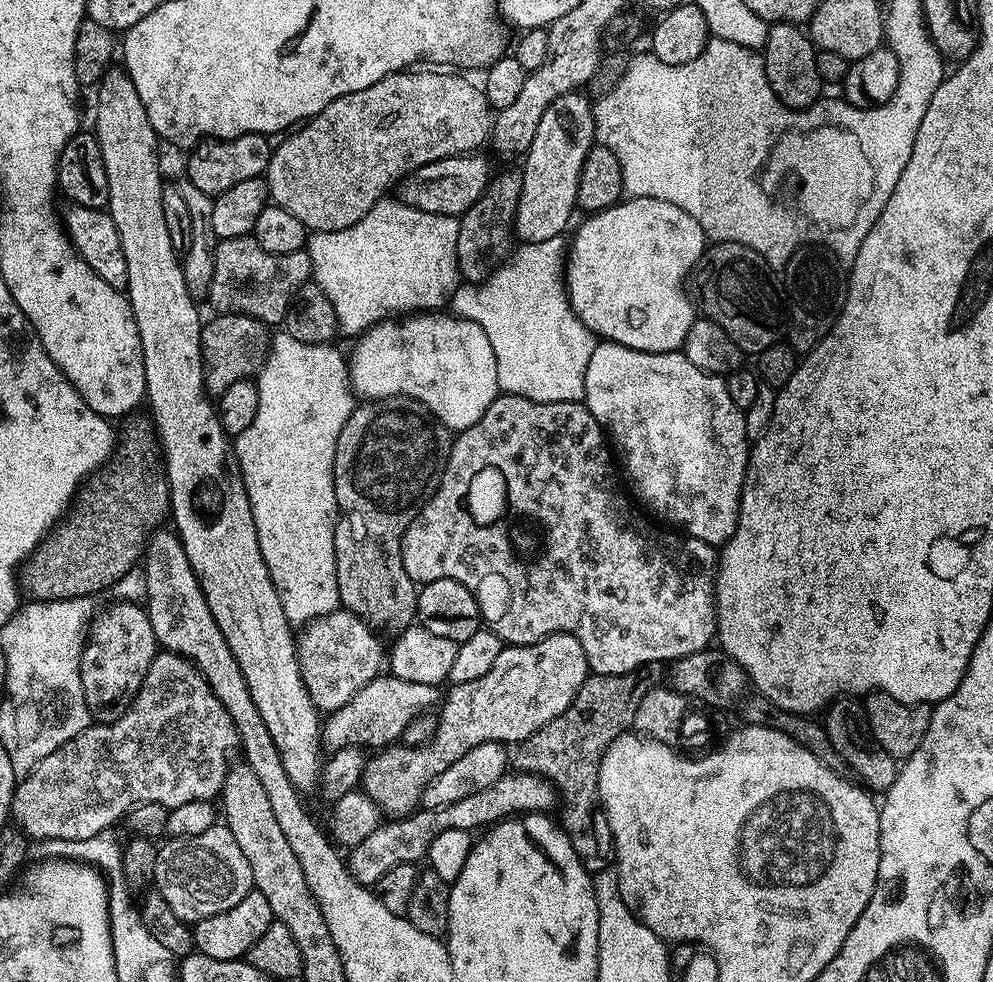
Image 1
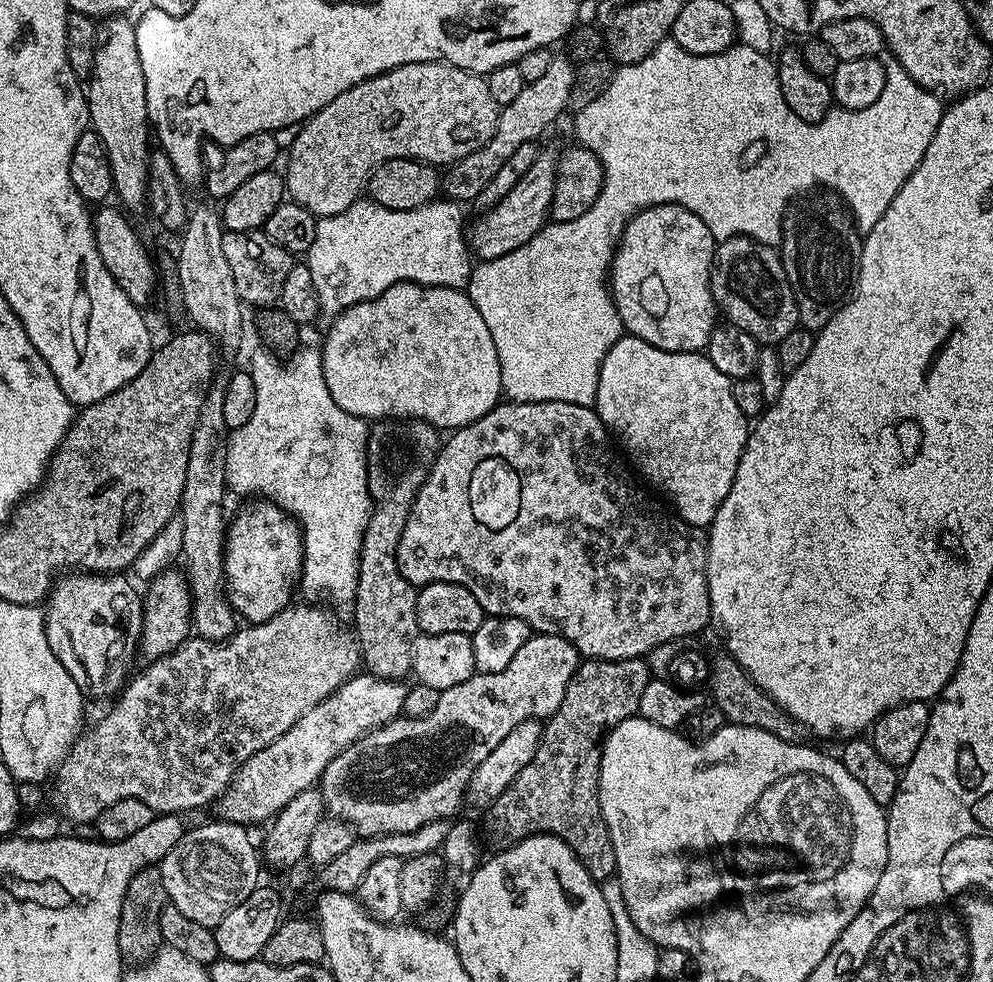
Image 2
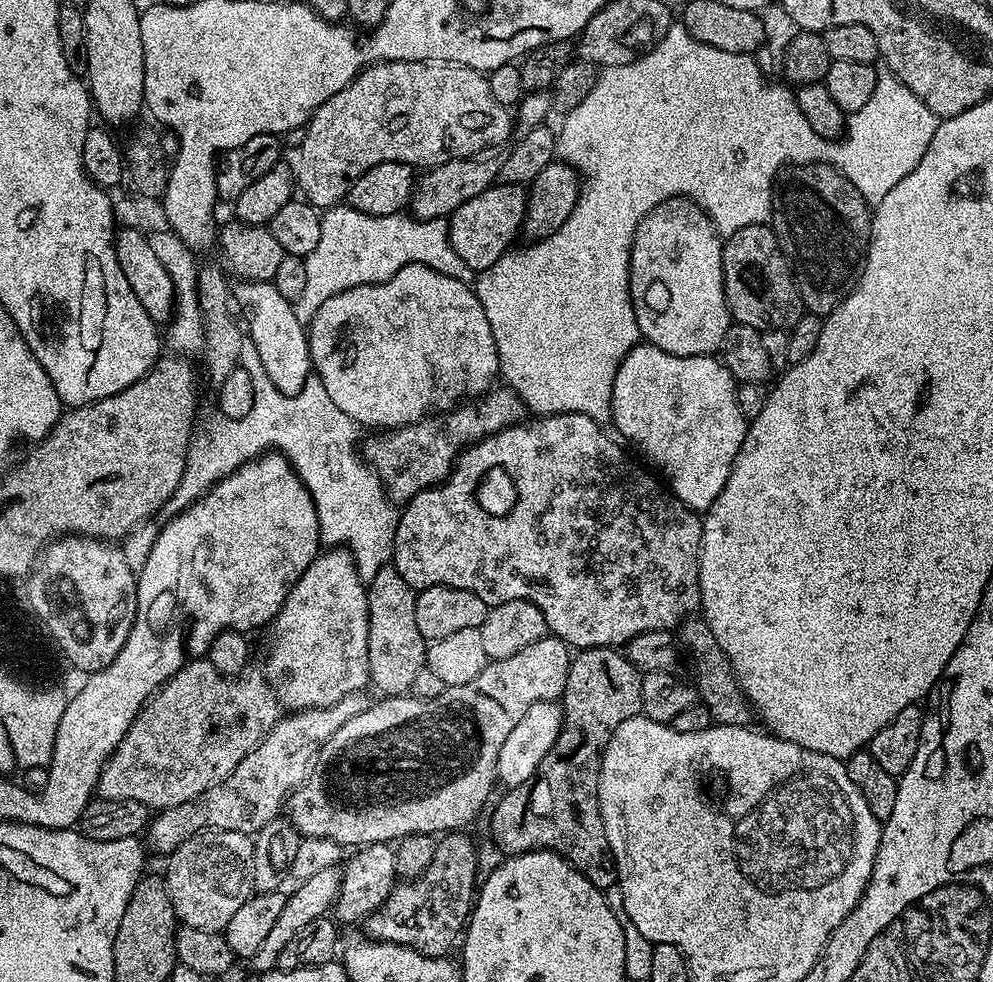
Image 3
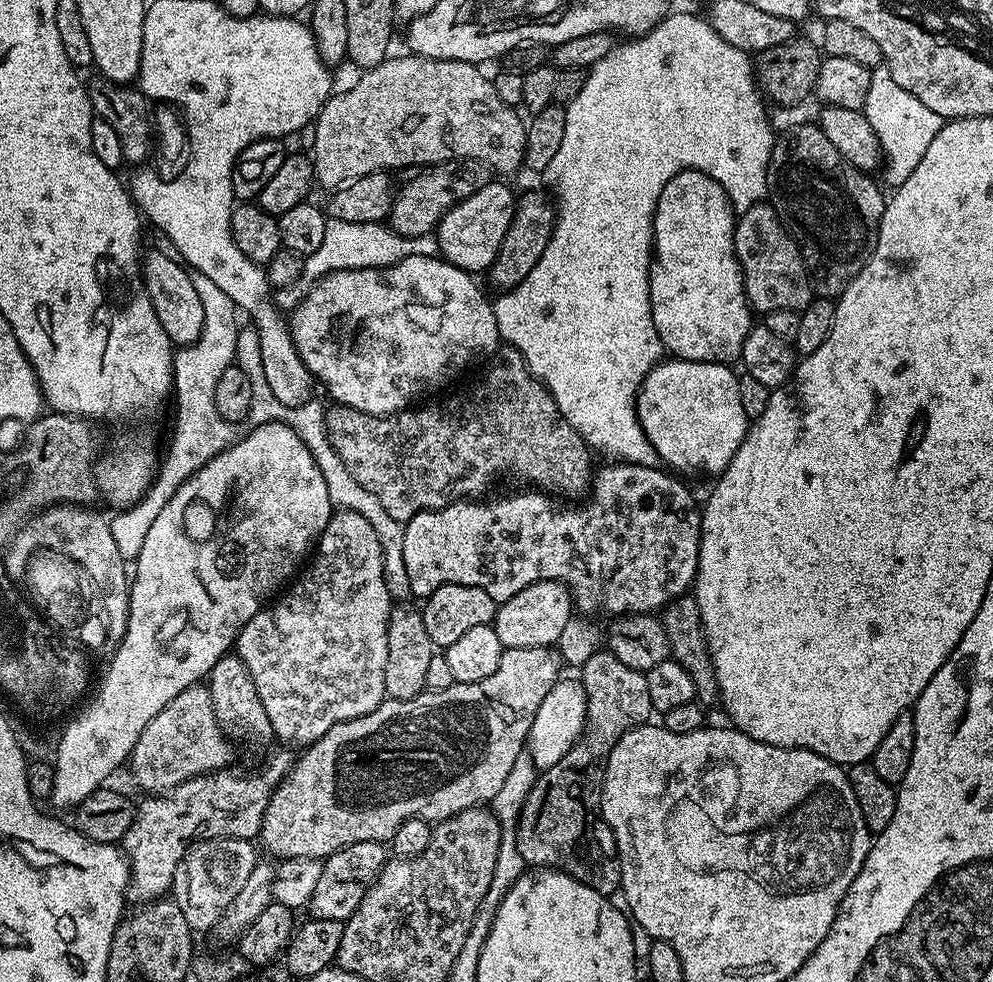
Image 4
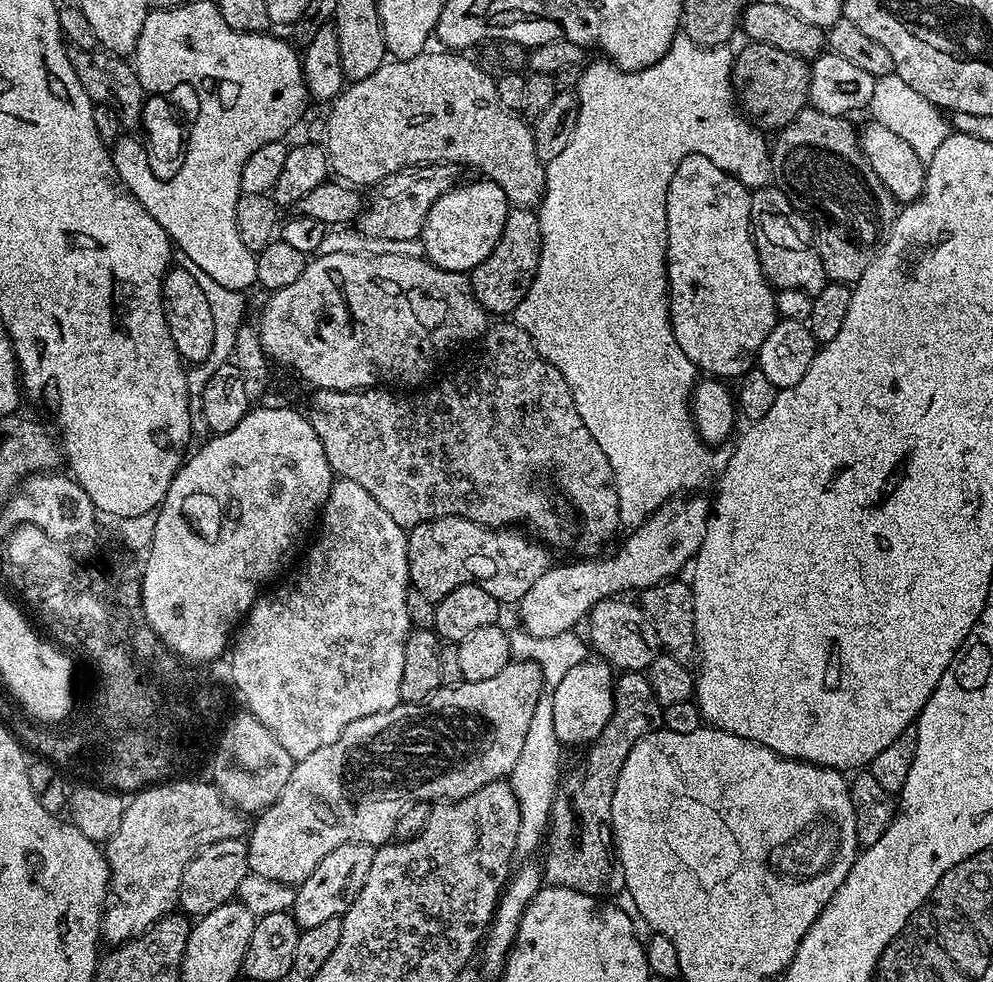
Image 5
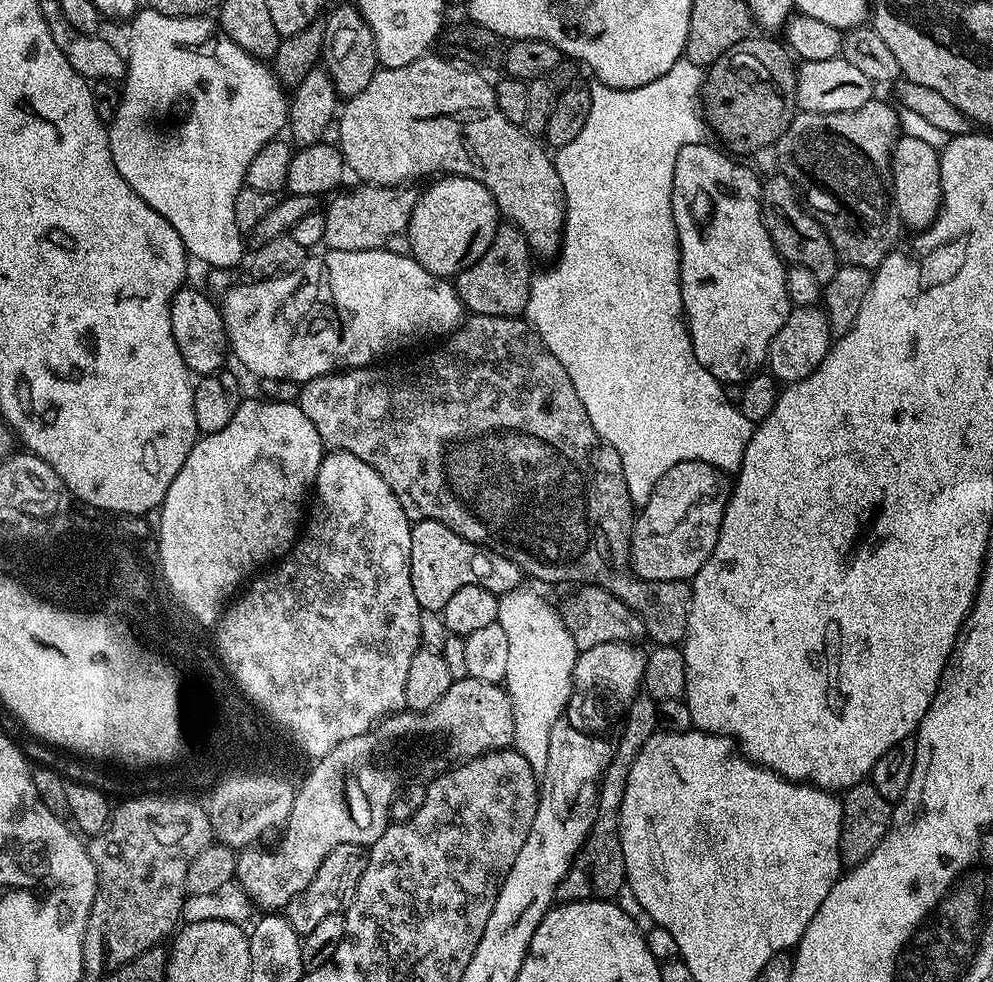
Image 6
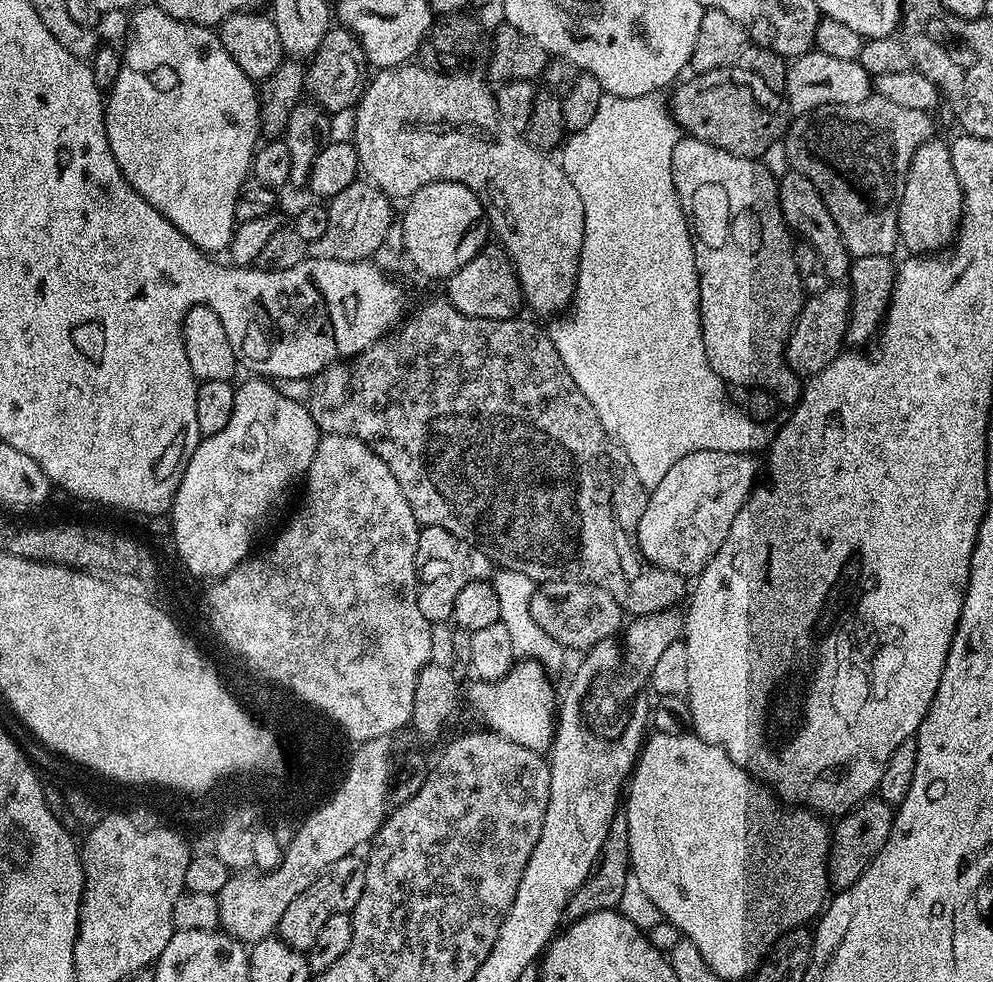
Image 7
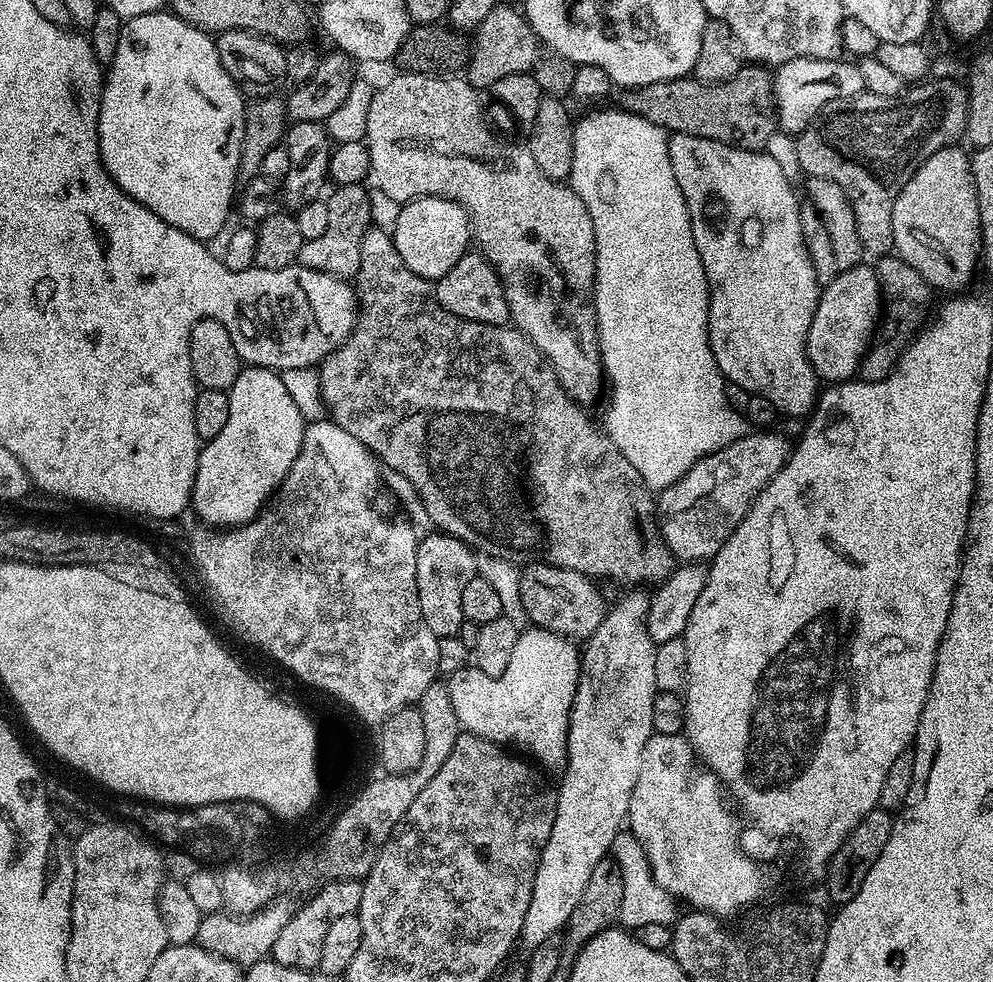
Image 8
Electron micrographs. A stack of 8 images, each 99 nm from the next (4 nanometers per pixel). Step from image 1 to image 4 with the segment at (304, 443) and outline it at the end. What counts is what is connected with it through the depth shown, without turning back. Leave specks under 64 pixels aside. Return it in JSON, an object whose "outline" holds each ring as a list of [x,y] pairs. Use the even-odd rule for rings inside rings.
{"outline":[[[241,327],[238,334],[238,346],[236,347],[235,367],[246,370],[246,378],[250,378],[250,390],[252,391],[252,410],[250,420],[253,425],[257,424],[288,424],[306,442],[310,454],[314,454],[314,462],[318,462],[318,470],[322,470],[322,478],[326,478],[326,490],[330,490],[330,498],[337,509],[346,512],[357,512],[374,526],[374,534],[378,534],[378,542],[382,546],[382,558],[384,559],[384,577],[388,583],[388,589],[392,591],[392,599],[396,602],[404,602],[412,596],[410,590],[410,578],[406,578],[406,566],[402,562],[402,538],[404,537],[404,524],[399,520],[390,518],[386,510],[382,510],[382,502],[366,490],[366,486],[360,485],[346,470],[346,462],[338,458],[334,446],[328,437],[324,414],[325,405],[320,405],[316,398],[306,401],[302,406],[297,408],[287,408],[274,398],[274,393],[270,390],[270,385],[266,383],[266,374],[262,374],[262,350],[258,342],[258,334],[255,327]]]}

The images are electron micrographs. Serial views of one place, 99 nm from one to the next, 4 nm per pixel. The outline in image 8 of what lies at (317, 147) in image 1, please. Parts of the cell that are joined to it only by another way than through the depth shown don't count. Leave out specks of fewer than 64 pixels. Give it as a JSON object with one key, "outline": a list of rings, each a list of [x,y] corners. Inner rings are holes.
{"outline":[[[404,72],[403,74],[396,74],[389,84],[384,84],[381,88],[377,87],[372,93],[372,101],[368,107],[368,113],[366,114],[366,134],[364,135],[364,140],[368,146],[368,153],[370,154],[370,162],[372,163],[371,175],[376,176],[376,184],[389,196],[392,200],[400,200],[399,202],[407,202],[409,200],[416,200],[419,196],[441,196],[447,200],[457,200],[459,204],[465,208],[468,212],[468,219],[472,225],[472,235],[474,237],[475,247],[478,249],[481,256],[486,257],[488,261],[492,263],[493,268],[495,268],[496,273],[500,275],[500,280],[504,284],[504,293],[506,294],[506,302],[508,303],[508,314],[513,325],[519,327],[520,333],[527,338],[530,342],[534,342],[534,346],[540,353],[544,356],[544,359],[556,369],[556,377],[558,382],[563,386],[568,392],[568,397],[571,400],[575,400],[577,404],[581,406],[589,406],[600,396],[600,387],[605,387],[606,377],[604,374],[604,364],[600,360],[600,343],[596,337],[596,312],[592,306],[592,287],[596,281],[596,239],[594,238],[594,226],[590,222],[590,214],[586,210],[586,202],[582,202],[582,198],[578,198],[578,194],[567,184],[558,180],[551,180],[546,178],[542,174],[542,170],[538,170],[538,166],[533,166],[532,161],[526,159],[526,152],[500,152],[500,160],[496,160],[496,168],[492,168],[492,152],[488,152],[488,160],[484,160],[484,144],[492,144],[498,138],[495,131],[490,130],[487,123],[482,122],[482,112],[480,116],[480,96],[481,93],[473,89],[472,85],[465,82],[460,78],[445,78],[443,75],[438,76],[423,76],[417,72]]]}

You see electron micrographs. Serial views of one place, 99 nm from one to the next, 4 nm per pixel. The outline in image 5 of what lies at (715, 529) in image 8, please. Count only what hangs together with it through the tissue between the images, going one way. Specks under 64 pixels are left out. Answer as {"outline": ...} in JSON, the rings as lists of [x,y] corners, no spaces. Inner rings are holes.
{"outline":[[[700,494],[689,495],[692,496],[689,500],[673,498],[661,504],[643,524],[627,533],[624,549],[601,564],[595,564],[597,561],[592,558],[580,558],[572,562],[576,564],[548,567],[546,574],[542,574],[518,602],[523,631],[538,638],[573,631],[575,624],[580,619],[581,623],[598,601],[628,594],[631,588],[652,588],[673,579],[684,567],[685,571],[706,538],[710,515],[709,501],[696,495]]]}

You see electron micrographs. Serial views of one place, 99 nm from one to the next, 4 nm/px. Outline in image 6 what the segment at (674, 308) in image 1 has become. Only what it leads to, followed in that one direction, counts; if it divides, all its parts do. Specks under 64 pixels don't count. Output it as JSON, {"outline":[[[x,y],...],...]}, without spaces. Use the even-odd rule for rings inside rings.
{"outline":[[[687,144],[678,150],[672,175],[670,220],[676,223],[676,236],[680,239],[678,283],[694,358],[698,358],[716,380],[740,382],[765,367],[770,342],[774,334],[782,330],[794,305],[786,288],[786,261],[774,246],[762,218],[761,177],[756,177],[727,151],[711,148],[710,144]]]}

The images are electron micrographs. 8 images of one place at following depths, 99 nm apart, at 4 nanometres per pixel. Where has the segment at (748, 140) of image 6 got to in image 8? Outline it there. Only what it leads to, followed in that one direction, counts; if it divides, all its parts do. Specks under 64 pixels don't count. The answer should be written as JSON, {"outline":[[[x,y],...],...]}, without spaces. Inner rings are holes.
{"outline":[[[745,66],[734,78],[717,84],[681,78],[630,88],[621,91],[614,104],[625,112],[646,118],[646,122],[654,122],[665,133],[710,138],[732,148],[754,152],[763,149],[764,143],[778,132],[772,78],[773,73],[767,67]]]}

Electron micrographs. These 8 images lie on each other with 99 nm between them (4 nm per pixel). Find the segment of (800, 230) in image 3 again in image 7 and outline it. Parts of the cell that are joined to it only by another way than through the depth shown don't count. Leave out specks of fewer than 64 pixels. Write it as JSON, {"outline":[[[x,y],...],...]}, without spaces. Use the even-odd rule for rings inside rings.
{"outline":[[[870,94],[862,102],[826,104],[807,114],[800,114],[789,123],[783,137],[784,152],[788,155],[791,171],[800,172],[814,182],[822,202],[830,210],[830,218],[842,230],[842,242],[857,256],[892,256],[900,244],[898,230],[899,196],[904,193],[906,174],[918,146],[933,139],[933,117],[922,110],[894,106],[877,94]]]}

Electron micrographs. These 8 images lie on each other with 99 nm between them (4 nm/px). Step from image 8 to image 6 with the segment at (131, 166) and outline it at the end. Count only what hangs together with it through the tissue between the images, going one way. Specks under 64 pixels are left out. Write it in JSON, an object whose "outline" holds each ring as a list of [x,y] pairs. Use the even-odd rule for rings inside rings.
{"outline":[[[144,6],[137,11],[135,16],[131,17],[130,25],[131,24],[132,33],[128,36],[126,75],[122,81],[120,105],[116,107],[116,117],[107,125],[110,154],[117,159],[116,165],[118,166],[118,174],[122,174],[122,178],[126,178],[128,185],[132,187],[151,208],[158,210],[158,214],[162,214],[162,218],[166,218],[166,222],[170,222],[170,226],[174,226],[174,230],[178,230],[178,234],[184,243],[184,249],[188,251],[189,257],[196,259],[197,256],[202,263],[209,264],[210,267],[216,268],[212,270],[232,268],[244,256],[245,240],[238,226],[238,222],[234,222],[234,198],[238,198],[238,190],[245,187],[244,179],[246,178],[246,170],[250,166],[254,154],[258,154],[258,150],[262,150],[262,146],[266,146],[266,142],[277,139],[277,137],[283,133],[280,131],[285,131],[285,129],[288,128],[289,93],[286,91],[285,85],[281,84],[280,79],[277,78],[275,71],[273,71],[265,61],[258,59],[256,56],[251,56],[242,46],[238,46],[234,43],[233,40],[220,29],[219,23],[207,15],[167,16],[158,10]],[[183,96],[188,96],[189,102],[192,103],[192,109],[189,110],[188,117],[185,118],[184,125],[181,126],[180,133],[178,133],[177,136],[163,136],[163,134],[160,133],[159,126],[155,124],[155,120],[158,119],[175,100],[180,100]]]}

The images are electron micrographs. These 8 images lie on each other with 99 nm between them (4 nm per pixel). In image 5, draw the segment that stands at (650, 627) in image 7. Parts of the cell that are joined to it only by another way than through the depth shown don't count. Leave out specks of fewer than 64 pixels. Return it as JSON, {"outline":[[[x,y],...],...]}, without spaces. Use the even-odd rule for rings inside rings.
{"outline":[[[585,658],[578,666],[573,666],[558,686],[551,689],[550,699],[554,714],[554,734],[561,745],[580,744],[595,740],[614,710],[614,668],[603,658]]]}

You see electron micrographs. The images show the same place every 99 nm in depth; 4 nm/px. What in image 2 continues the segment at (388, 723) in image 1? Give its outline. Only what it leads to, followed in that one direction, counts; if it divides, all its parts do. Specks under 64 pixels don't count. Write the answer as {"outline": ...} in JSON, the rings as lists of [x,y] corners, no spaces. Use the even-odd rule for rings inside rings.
{"outline":[[[371,674],[351,676],[330,698],[326,698],[318,706],[306,710],[306,714],[302,714],[302,718],[298,718],[298,722],[294,722],[294,726],[290,726],[290,730],[286,730],[286,734],[282,734],[274,742],[270,742],[270,746],[258,750],[258,754],[254,754],[246,760],[215,801],[214,808],[220,811],[219,819],[229,824],[245,826],[260,824],[263,820],[271,821],[292,798],[297,797],[307,788],[313,787],[326,770],[326,766],[330,766],[330,762],[335,756],[342,754],[342,750],[346,750],[346,746],[350,746],[367,732],[372,732],[374,729],[390,723],[391,720],[397,719],[404,711],[408,690],[409,685],[399,680],[387,680]]]}

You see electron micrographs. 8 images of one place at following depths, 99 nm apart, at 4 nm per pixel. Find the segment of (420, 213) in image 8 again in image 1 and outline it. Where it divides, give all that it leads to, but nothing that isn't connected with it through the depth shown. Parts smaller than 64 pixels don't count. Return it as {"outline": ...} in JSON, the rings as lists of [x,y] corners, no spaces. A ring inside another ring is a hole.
{"outline":[[[577,90],[558,97],[546,114],[542,114],[538,134],[534,134],[534,142],[523,157],[524,188],[514,215],[517,241],[525,244],[546,242],[560,236],[563,228],[571,222],[572,212],[577,211],[580,167],[594,146],[596,127],[592,122],[592,109],[589,97]]]}

